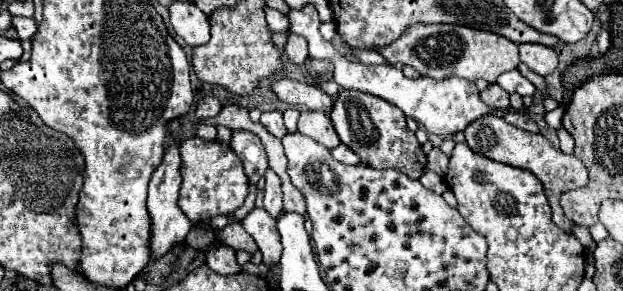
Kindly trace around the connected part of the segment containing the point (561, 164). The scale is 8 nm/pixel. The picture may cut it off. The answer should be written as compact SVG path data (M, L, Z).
M488 115L488 117L482 117L482 119L474 121L472 125L466 127L464 135L466 135L468 147L474 153L480 153L480 155L484 155L492 161L498 161L498 163L508 163L508 165L532 171L542 181L544 191L548 195L548 201L550 201L550 207L552 207L552 221L568 233L576 227L576 223L570 221L560 207L560 195L564 191L584 187L588 183L588 171L576 155L566 155L566 153L554 149L552 143L546 137L542 137L540 133L522 131L522 129L506 123L502 117L496 117L496 115Z

